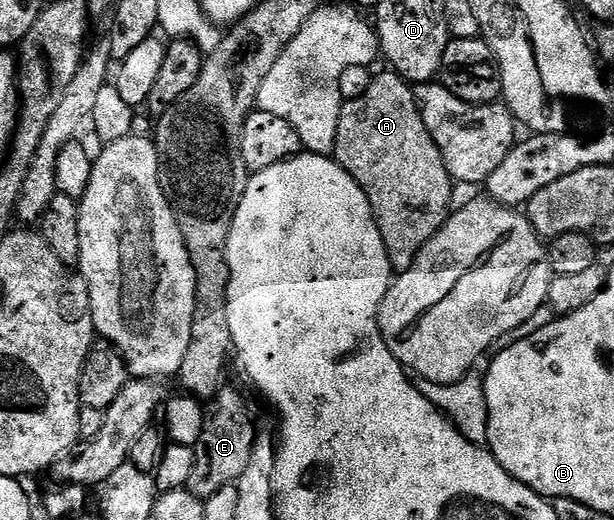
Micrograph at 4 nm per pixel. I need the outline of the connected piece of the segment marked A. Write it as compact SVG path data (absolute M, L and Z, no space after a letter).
M377 73L362 96L345 101L338 120L338 140L334 157L337 164L346 168L350 176L354 176L362 192L366 192L366 200L370 200L370 208L374 212L378 232L382 232L382 244L386 244L392 269L399 272L410 268L418 252L422 252L424 245L444 227L444 221L448 219L454 206L454 183L446 172L446 164L442 164L438 144L434 144L430 132L426 132L426 124L422 124L415 89L399 74L387 73Z

